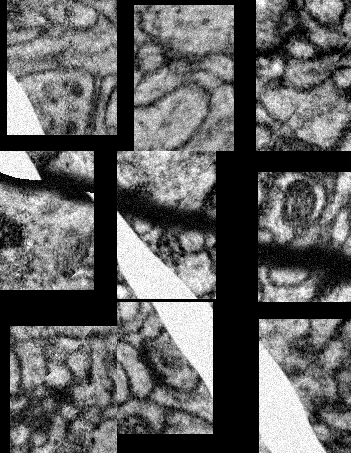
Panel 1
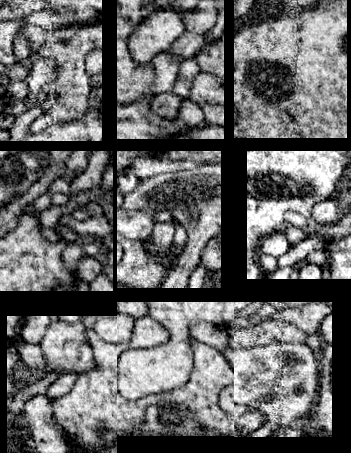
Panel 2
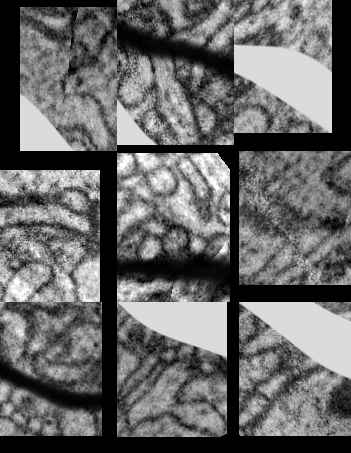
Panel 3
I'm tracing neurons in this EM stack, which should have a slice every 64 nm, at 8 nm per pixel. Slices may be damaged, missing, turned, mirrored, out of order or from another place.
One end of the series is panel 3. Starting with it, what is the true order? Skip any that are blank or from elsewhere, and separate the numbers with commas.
3, 1, 2

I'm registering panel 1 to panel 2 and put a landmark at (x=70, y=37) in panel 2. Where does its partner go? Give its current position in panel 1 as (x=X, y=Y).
(x=100, y=342)

